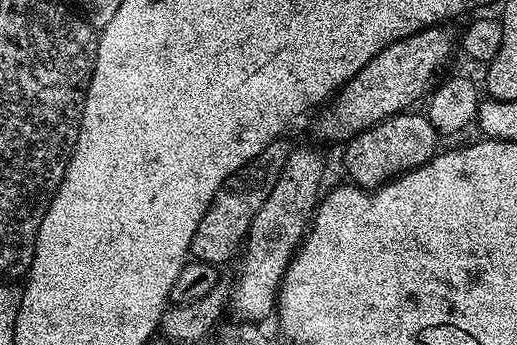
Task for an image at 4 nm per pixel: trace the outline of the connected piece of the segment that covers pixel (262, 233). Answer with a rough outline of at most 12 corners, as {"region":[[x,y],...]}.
{"region":[[294,147],[251,222],[231,304],[274,315],[323,192],[319,149]]}

